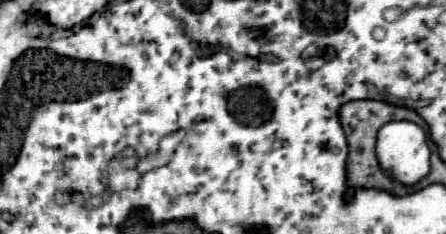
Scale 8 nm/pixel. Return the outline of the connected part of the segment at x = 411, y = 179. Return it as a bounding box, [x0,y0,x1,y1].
[376,120,430,184]

